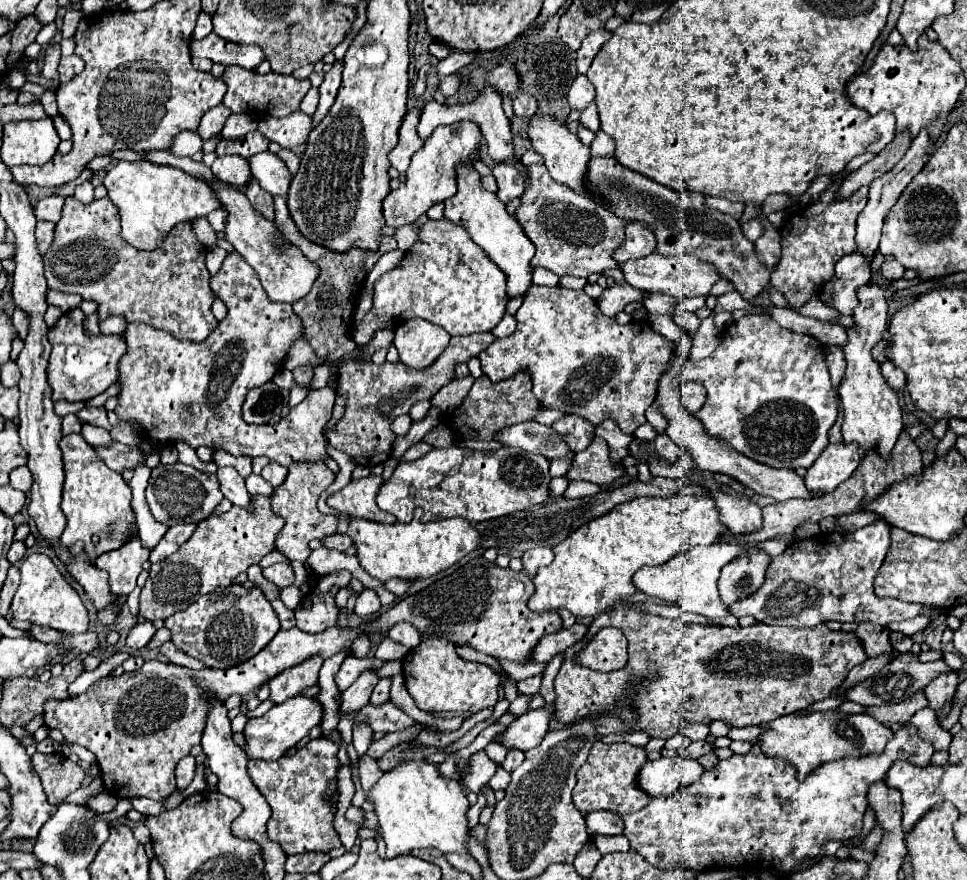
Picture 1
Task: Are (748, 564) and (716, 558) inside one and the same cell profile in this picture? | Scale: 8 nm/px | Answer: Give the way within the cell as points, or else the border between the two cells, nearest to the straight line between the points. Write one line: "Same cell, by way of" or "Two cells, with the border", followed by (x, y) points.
Two cells, with the border (727, 607), (723, 604), (717, 588), (722, 568), (729, 561), (734, 560), (734, 558), (743, 556), (750, 546)

